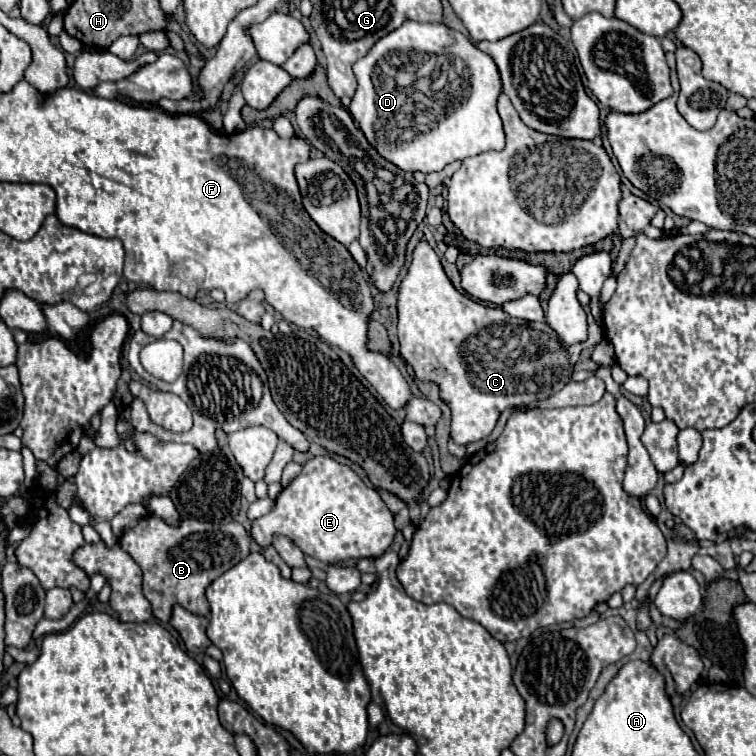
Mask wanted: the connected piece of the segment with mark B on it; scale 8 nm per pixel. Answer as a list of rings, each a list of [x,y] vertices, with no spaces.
[[[149,515],[121,537],[123,549],[143,569],[143,593],[153,605],[153,615],[167,623],[175,603],[183,605],[195,615],[209,615],[205,589],[211,581],[235,567],[247,553],[251,553],[251,535],[237,521],[207,523],[185,519],[181,527],[171,527],[159,517]]]

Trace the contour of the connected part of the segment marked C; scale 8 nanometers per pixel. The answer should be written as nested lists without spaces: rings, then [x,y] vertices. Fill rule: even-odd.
[[[419,241],[413,249],[413,261],[407,275],[399,283],[397,293],[397,331],[399,331],[399,353],[413,367],[417,379],[433,381],[439,385],[441,401],[451,409],[451,439],[457,445],[469,445],[485,439],[501,411],[515,405],[529,405],[537,399],[555,395],[563,385],[569,383],[573,363],[569,359],[569,347],[547,323],[529,323],[509,317],[499,307],[487,307],[461,295],[447,279],[441,261],[427,241]]]

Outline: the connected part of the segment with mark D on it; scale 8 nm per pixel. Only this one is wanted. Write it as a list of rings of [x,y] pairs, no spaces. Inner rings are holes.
[[[405,21],[399,29],[379,39],[373,49],[355,63],[353,71],[357,75],[359,87],[353,95],[349,111],[359,123],[367,141],[399,169],[411,173],[431,173],[441,171],[445,165],[457,159],[467,159],[483,151],[503,149],[505,133],[497,113],[497,99],[501,93],[501,77],[497,65],[463,33],[449,29],[443,23],[433,25]],[[423,69],[427,73],[427,89],[419,89]]]

